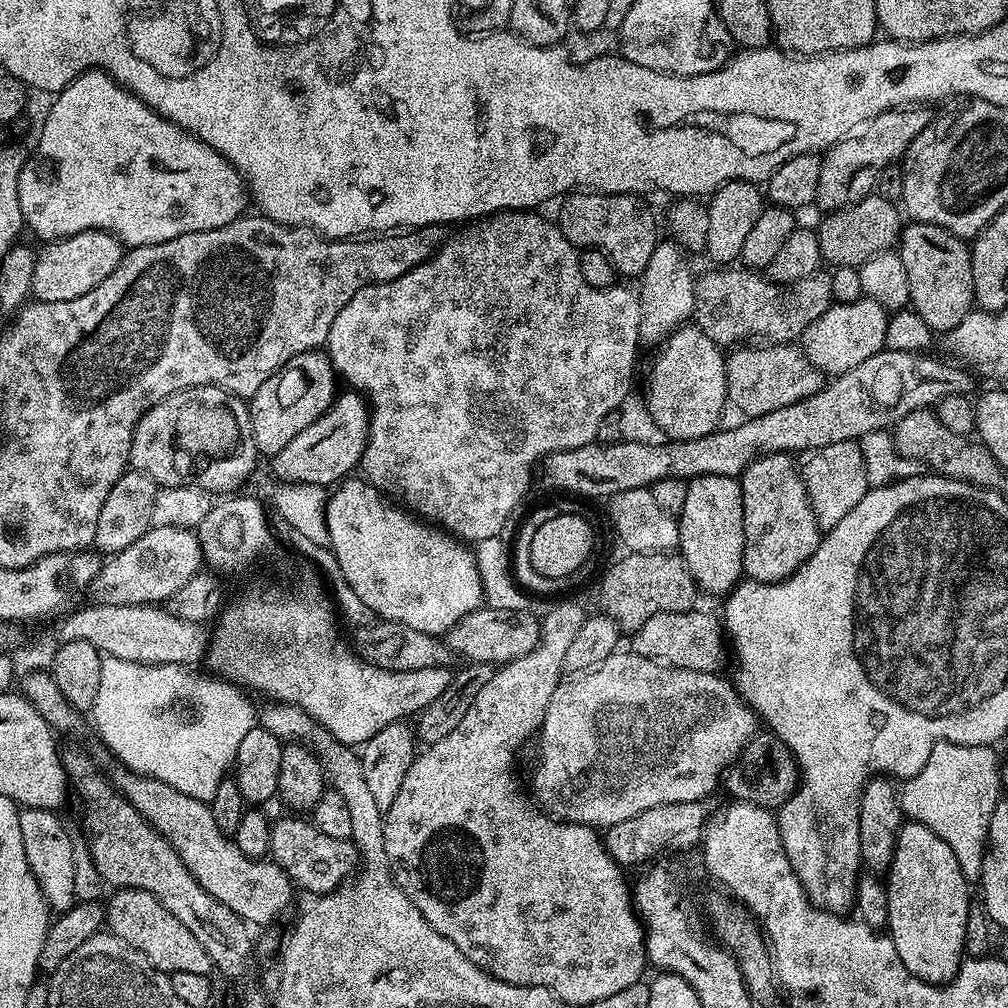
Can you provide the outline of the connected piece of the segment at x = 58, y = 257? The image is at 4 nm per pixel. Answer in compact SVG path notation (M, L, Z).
M97 228L45 243L43 247L41 252L35 253L31 290L31 295L42 302L70 302L70 298L82 298L82 294L94 290L98 282L114 274L126 251L116 237Z

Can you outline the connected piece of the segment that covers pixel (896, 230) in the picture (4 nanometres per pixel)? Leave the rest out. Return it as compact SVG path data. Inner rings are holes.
M873 194L863 196L853 204L829 212L823 218L818 235L820 249L827 263L841 264L844 268L855 269L865 264L874 254L889 251L899 241L902 231L901 209L885 196Z

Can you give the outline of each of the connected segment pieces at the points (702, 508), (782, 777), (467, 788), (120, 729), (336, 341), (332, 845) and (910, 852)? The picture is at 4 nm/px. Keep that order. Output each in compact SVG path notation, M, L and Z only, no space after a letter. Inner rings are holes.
M693 476L688 481L686 506L678 518L679 555L690 570L697 589L727 597L744 576L744 507L735 476Z
M757 734L740 752L722 780L723 791L732 795L733 801L753 804L759 808L778 810L797 791L800 769L786 745L777 736Z
M556 604L545 616L542 616L540 625L540 641L530 654L518 658L514 662L497 667L493 671L490 682L478 690L478 698L470 702L470 710L462 717L462 722L446 738L427 745L413 760L410 770L406 770L406 778L402 778L402 786L398 786L398 794L392 805L384 812L384 853L388 855L388 867L392 869L392 879L403 890L406 898L418 906L422 918L442 934L474 966L482 971L489 972L503 984L517 984L518 986L538 986L553 992L562 1002L570 1006L584 1004L591 1006L598 1002L598 998L610 998L610 994L618 994L618 990L626 990L626 986L641 983L640 976L648 964L648 952L644 948L645 927L636 914L636 905L632 902L632 888L624 881L625 869L616 863L616 860L607 852L601 833L595 828L588 828L584 824L570 824L561 822L547 814L539 807L530 803L529 797L516 789L516 776L508 772L516 755L520 752L520 744L535 737L540 731L542 722L546 718L546 710L550 706L550 698L554 698L554 690L560 685L566 669L566 650L570 641L578 634L582 622L586 619L583 612L576 604Z
M113 656L103 657L101 670L98 698L94 698L90 709L101 742L128 771L153 776L182 794L190 794L190 798L211 802L218 782L226 778L224 771L227 768L229 771L236 763L242 738L258 724L257 713L248 709L247 702L236 693L239 691L235 685L212 674L195 676L192 673L195 671L178 664L139 664Z
M509 210L509 211L507 211L507 212L498 212L498 213L495 213L495 214L492 214L492 215L489 215L489 216L488 216L488 217L487 217L487 218L484 218L484 219L481 219L481 220L480 220L480 221L479 221L479 222L476 222L476 223L473 223L473 224L472 224L472 225L471 225L471 226L468 226L468 227L472 227L472 226L473 226L473 228L468 228L468 229L466 229L466 230L465 230L465 232L464 232L464 233L462 233L462 234L461 234L461 236L456 236L456 237L454 237L454 238L453 238L453 240L452 240L452 237L451 237L451 238L448 238L448 239L445 239L445 241L444 241L444 243L443 243L443 244L441 244L441 245L440 245L440 247L439 247L439 248L437 248L437 250L436 250L436 255L435 255L435 256L433 256L433 257L432 257L432 259L430 259L430 260L427 260L427 261L426 261L426 263L425 263L425 264L420 264L420 265L418 265L418 267L417 267L417 268L411 268L411 270L410 270L410 271L408 271L408 272L406 272L406 273L404 273L404 274L402 274L402 275L401 275L401 276L399 276L399 277L398 277L398 278L394 278L394 279L393 279L393 280L387 280L387 281L386 281L386 282L382 282L382 283L381 283L381 284L371 284L371 285L370 285L370 286L366 286L366 287L365 287L365 288L360 288L360 289L358 289L358 291L357 291L357 292L356 292L356 293L355 293L355 294L354 294L354 296L353 296L353 297L352 297L352 298L350 298L350 302L346 302L346 306L342 306L342 310L338 310L338 318L334 318L334 326L330 326L330 334L329 334L329 335L328 335L328 343L327 343L327 345L326 345L326 355L327 355L327 357L328 357L328 359L329 359L329 360L331 360L331 362L332 362L332 368L333 368L333 369L334 369L334 371L335 371L335 372L336 372L336 374L337 374L337 377L340 377L340 378L342 378L342 380L343 380L343 383L344 383L344 380L345 380L345 382L346 382L346 383L348 383L348 384L345 384L345 385L347 385L347 387L348 387L348 388L349 388L349 389L352 389L352 390L355 390L355 391L357 391L357 392L359 392L359 393L361 393L361 394L363 394L363 395L364 395L364 396L365 396L365 397L366 397L366 399L367 399L367 401L368 401L368 406L369 406L369 409L370 409L370 415L369 415L369 417L368 417L368 441L367 441L367 442L366 442L366 446L365 446L365 447L364 447L364 453L363 453L363 454L362 454L362 458L361 458L361 459L360 459L360 463L359 463L359 467L360 467L360 468L361 468L361 469L363 469L363 468L364 468L364 473L362 473L362 476L363 476L363 479L364 479L364 480L365 480L365 481L367 481L367 483L369 483L369 484L371 484L371 485L372 485L372 487L373 487L373 488L376 488L376 489L377 489L377 490L378 490L378 491L379 491L379 492L382 492L382 493L384 493L384 495L385 495L385 497L388 497L388 498L391 498L391 499L392 499L392 500L393 500L393 501L395 501L395 503L396 503L396 504L397 504L397 505L400 505L400 506L406 506L406 508L407 508L407 511L408 511L408 512L409 512L409 513L412 513L412 514L415 514L415 515L416 515L416 516L417 516L417 517L420 517L420 518L423 518L423 519L424 519L424 520L425 520L425 521L428 521L428 522L431 522L431 523L432 523L432 524L433 524L433 525L436 525L436 526L439 526L439 527L440 527L440 528L441 528L441 529L443 529L443 531L445 531L445 532L447 532L447 533L449 533L449 534L451 534L451 535L453 535L453 536L455 536L455 537L457 537L457 538L459 538L459 539L460 539L460 540L461 540L461 541L464 541L464 542L477 542L477 541L479 541L479 540L482 540L482 539L486 539L486 538L494 538L494 537L496 537L496 536L497 536L497 537L499 537L499 536L500 536L500 535L501 535L501 533L503 533L503 532L502 532L502 530L503 530L503 528L504 528L504 527L506 527L506 526L507 526L507 524L508 524L508 519L510 519L510 518L511 518L511 516L512 516L512 511L514 511L514 510L515 510L515 508L516 508L516 503L518 503L518 502L519 502L519 500L520 500L520 499L522 499L522 498L523 498L523 496L524 496L524 491L526 491L526 490L527 490L527 488L528 488L528 482L529 482L529 480L530 480L530 476L529 476L529 474L528 474L528 471L530 471L530 470L531 470L531 468L532 468L532 463L534 463L534 464L533 464L533 468L534 468L534 465L535 465L535 464L536 464L536 463L537 463L537 462L540 462L540 461L543 461L543 459L544 459L544 457L545 457L545 456L549 456L549 455L550 455L550 454L551 454L551 453L552 453L552 452L561 452L561 451L562 451L562 450L570 450L570 449L571 449L571 448L580 448L580 447L581 447L581 446L582 446L582 445L583 445L583 444L591 444L591 443L593 443L593 441L595 441L595 439L596 439L596 435L597 435L597 434L598 434L598 426L599 426L599 424L600 424L600 423L601 423L601 422L602 422L602 418L606 418L606 414L610 414L610 413L611 413L611 412L615 412L615 411L617 411L617 409L619 409L619 408L620 408L620 407L621 407L621 406L620 406L620 405L619 405L619 404L620 404L620 403L622 403L622 402L623 402L623 400L624 400L624 399L626 399L626 398L627 398L627 396L628 396L628 391L630 391L630 390L631 390L631 388L632 388L632 371L634 371L634 370L635 370L635 368L636 368L636 347L638 347L638 346L639 346L639 347L641 347L641 344L642 344L642 341L641 341L641 339L640 339L640 298L639 298L639 295L637 295L637 293L636 293L636 292L635 292L635 291L633 291L633 289L632 289L632 292L631 292L631 290L630 290L630 289L628 289L628 288L620 288L620 287L621 287L621 286L613 286L613 287L610 287L610 288L595 288L595 287L594 287L594 286L589 286L589 285L588 285L588 283L587 283L587 282L586 282L586 278L582 278L582 270L581 270L581 269L580 269L580 252L579 252L579 251L578 251L578 249L577 249L577 248L576 248L576 247L574 247L574 246L573 246L573 245L572 245L572 244L571 244L571 242L569 242L569 241L568 241L568 239L567 239L567 238L566 238L566 237L565 237L565 236L564 236L564 235L563 235L563 234L562 234L562 230L561 230L561 229L560 229L560 227L559 227L559 226L557 226L557 225L556 225L556 224L555 224L555 223L553 223L553 221L552 221L552 224L551 224L551 222L550 222L550 221L548 221L548 220L543 220L543 218L542 218L542 217L540 217L540 216L536 216L536 215L540 215L540 214L537 214L537 213L536 213L536 212L535 212L535 211L532 211L532 210Z
M292 814L272 824L270 846L270 856L274 863L292 879L297 889L305 888L312 892L313 897L325 896L327 892L340 887L357 871L361 861L351 839L330 838L330 834L322 834L322 830L318 830L315 824Z
M908 822L901 827L900 837L894 850L892 864L886 873L886 887L889 898L889 920L887 931L898 950L898 958L920 980L931 984L948 984L955 978L965 959L965 938L967 912L970 903L968 888L970 881L962 874L954 850L926 826Z

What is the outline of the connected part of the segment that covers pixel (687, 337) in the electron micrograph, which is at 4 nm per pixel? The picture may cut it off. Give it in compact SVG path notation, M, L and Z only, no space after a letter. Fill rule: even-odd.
M689 322L672 332L655 352L656 357L648 368L648 381L644 384L644 404L653 422L665 432L668 440L693 440L717 431L722 424L720 415L728 404L726 356L721 345L715 344L695 323Z

